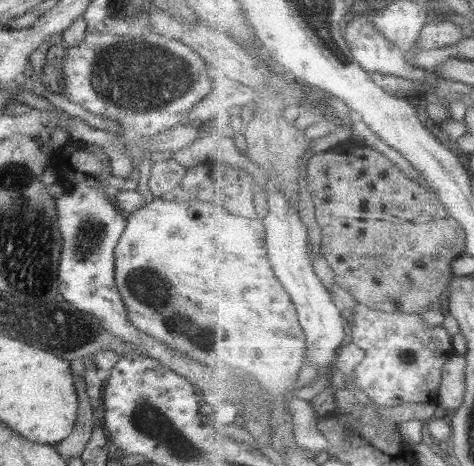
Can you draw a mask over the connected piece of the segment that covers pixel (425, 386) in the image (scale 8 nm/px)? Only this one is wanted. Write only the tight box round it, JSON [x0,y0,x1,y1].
[349,303,457,406]

